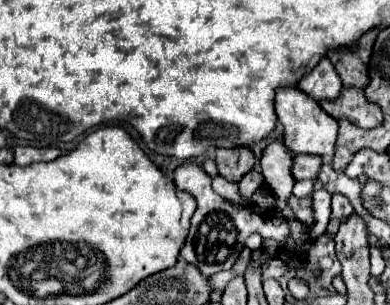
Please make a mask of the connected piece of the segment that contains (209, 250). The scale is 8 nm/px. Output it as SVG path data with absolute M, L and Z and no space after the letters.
M184 163L174 171L174 185L180 191L186 191L196 199L196 211L194 211L194 217L192 217L192 223L190 223L190 229L186 235L186 243L180 251L180 255L208 277L218 271L230 269L234 265L234 261L238 259L238 255L244 247L244 241L250 233L258 231L264 239L276 239L280 243L282 243L282 235L284 235L280 231L280 225L276 227L272 221L268 221L260 215L254 215L248 209L234 209L224 197L220 197L212 191L210 183L212 183L212 179L196 163Z

